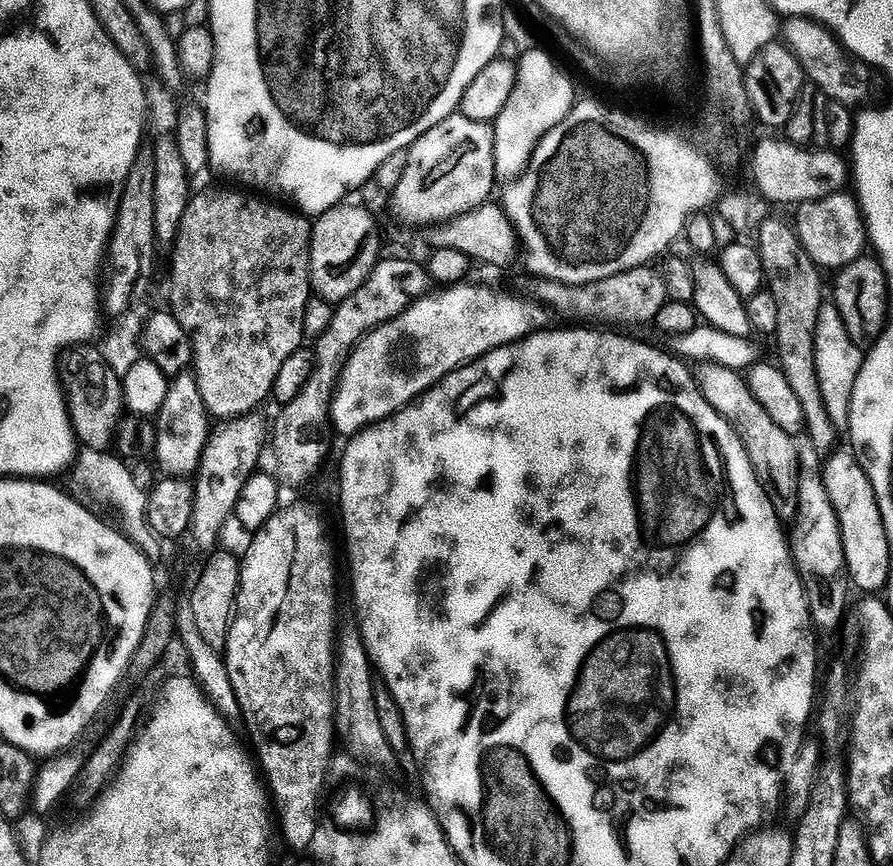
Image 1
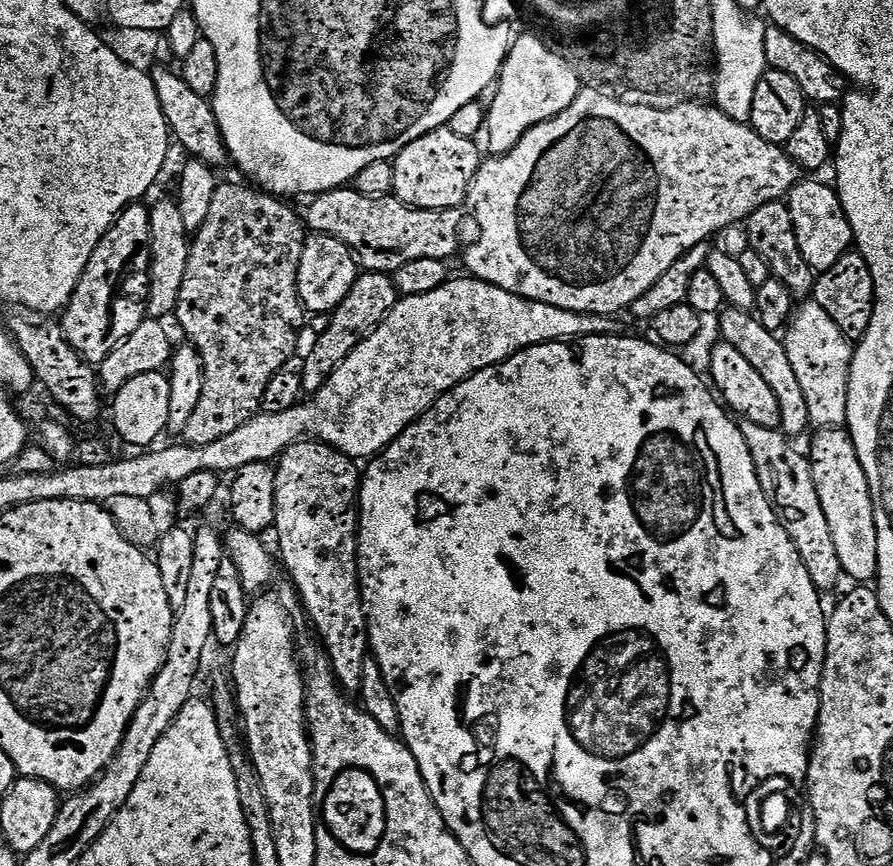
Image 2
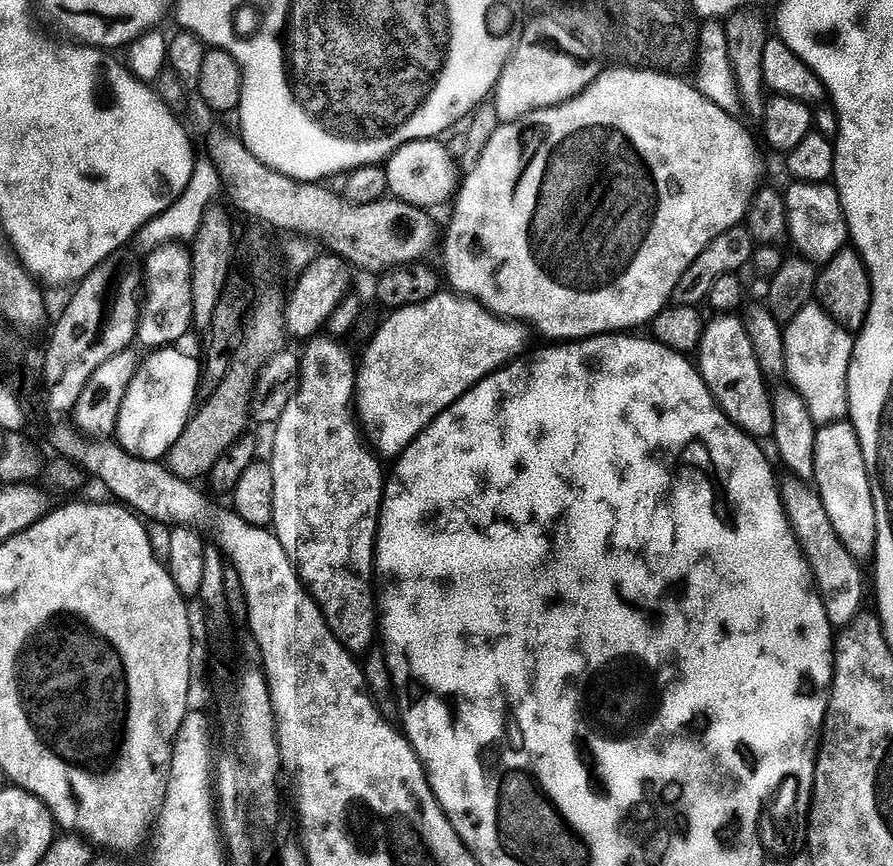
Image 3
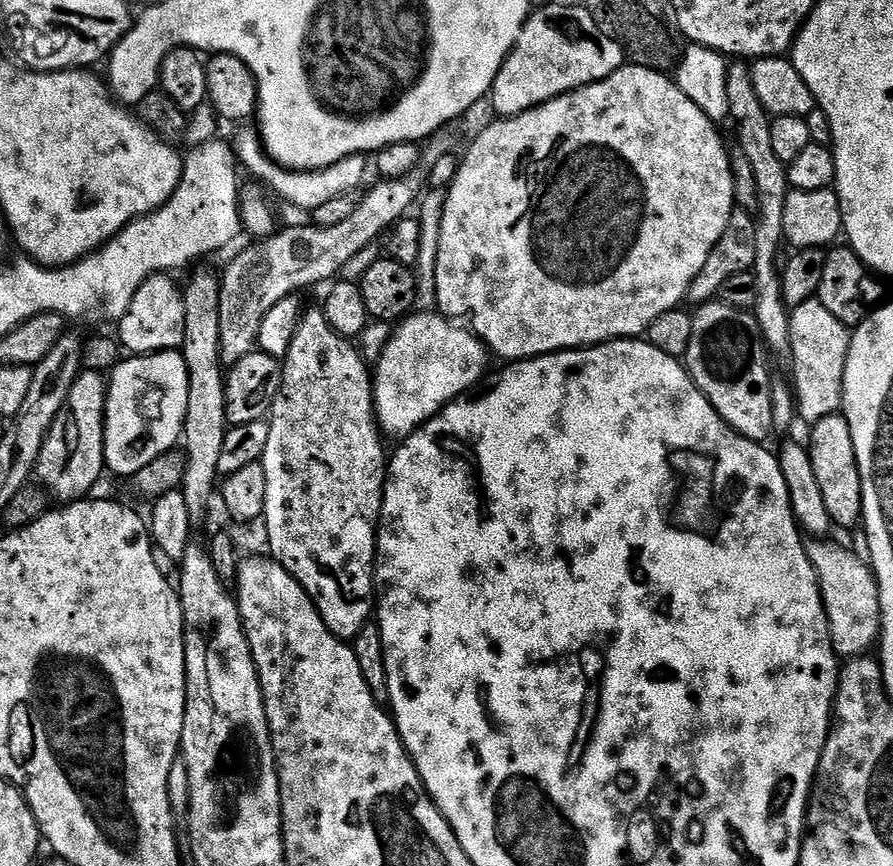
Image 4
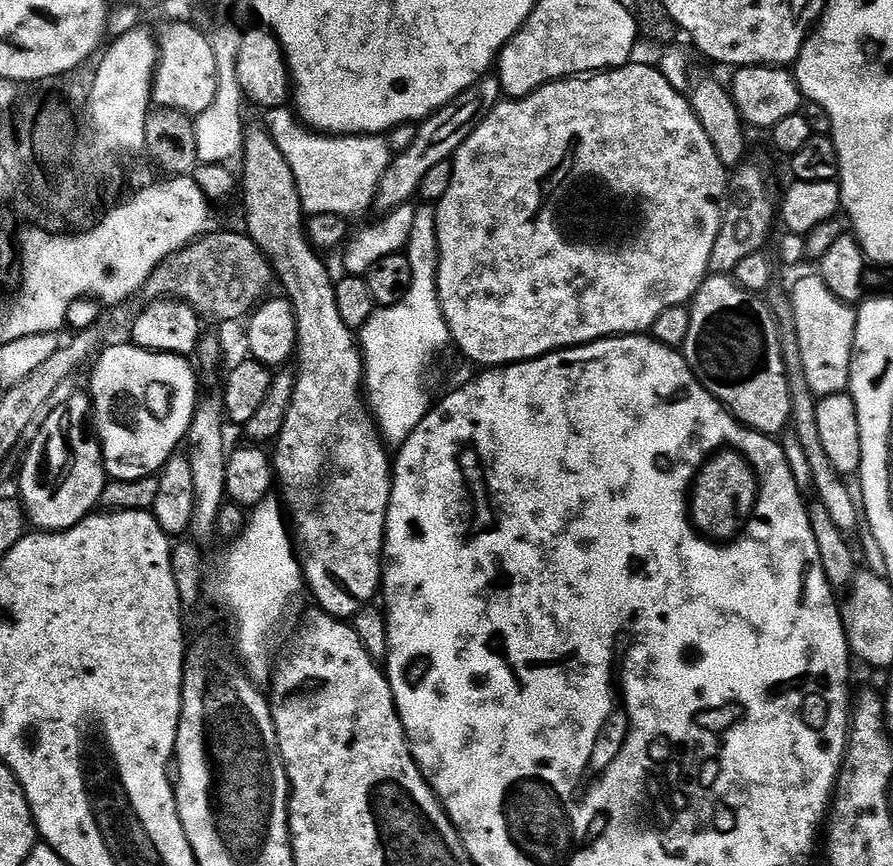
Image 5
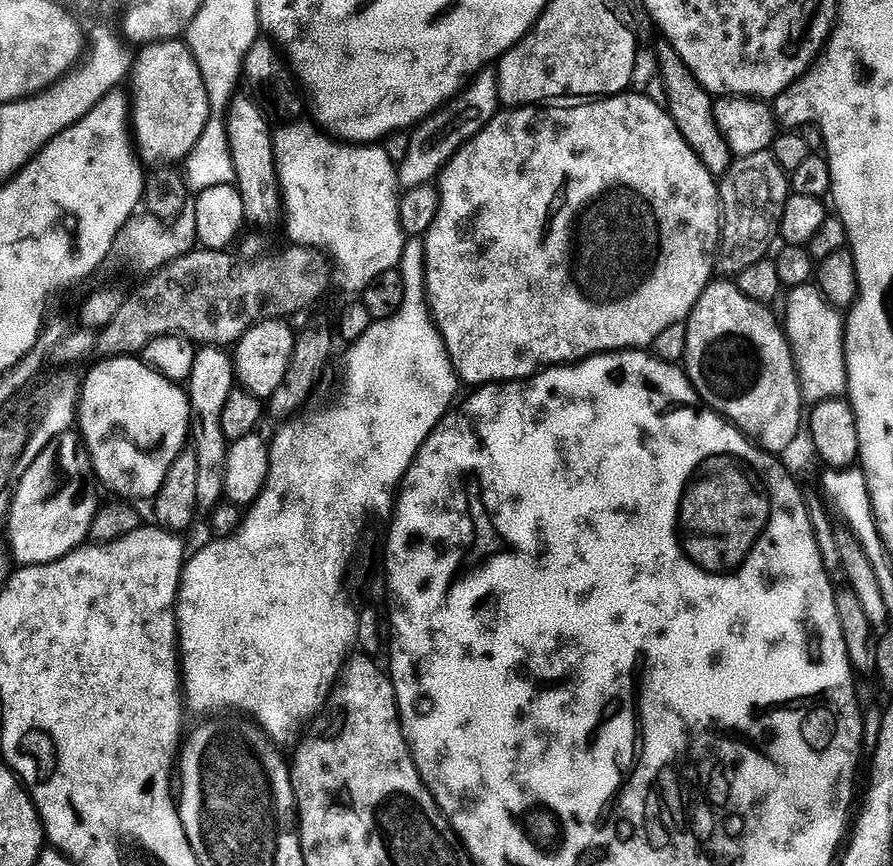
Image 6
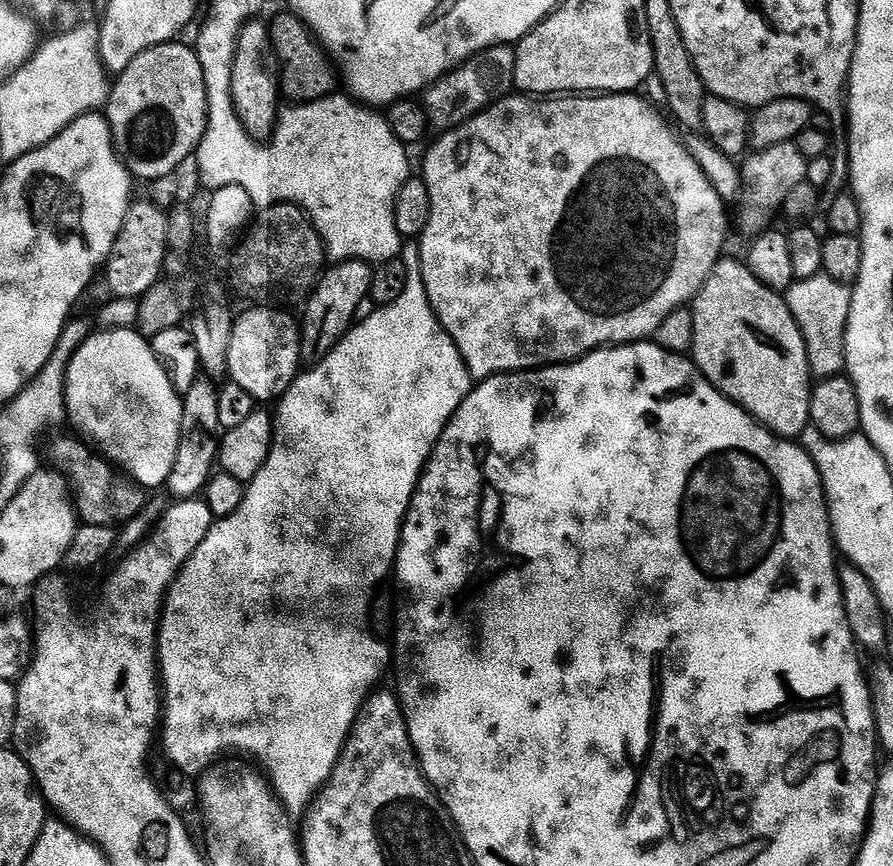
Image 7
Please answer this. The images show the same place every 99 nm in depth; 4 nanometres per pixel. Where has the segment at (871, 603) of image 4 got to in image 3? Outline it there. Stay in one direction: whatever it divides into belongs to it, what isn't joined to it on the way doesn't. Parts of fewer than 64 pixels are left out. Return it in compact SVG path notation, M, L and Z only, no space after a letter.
M792 476L786 477L786 480L780 480L778 484L778 495L780 503L784 505L784 515L792 526L792 534L796 543L802 549L807 563L810 564L816 560L816 567L810 572L820 572L820 581L815 583L818 588L824 584L842 584L847 590L853 590L860 584L860 572L857 563L852 559L842 546L840 539L834 534L834 528L830 526L830 520L826 518L826 512L822 506L819 496L811 487L808 488L803 479Z

